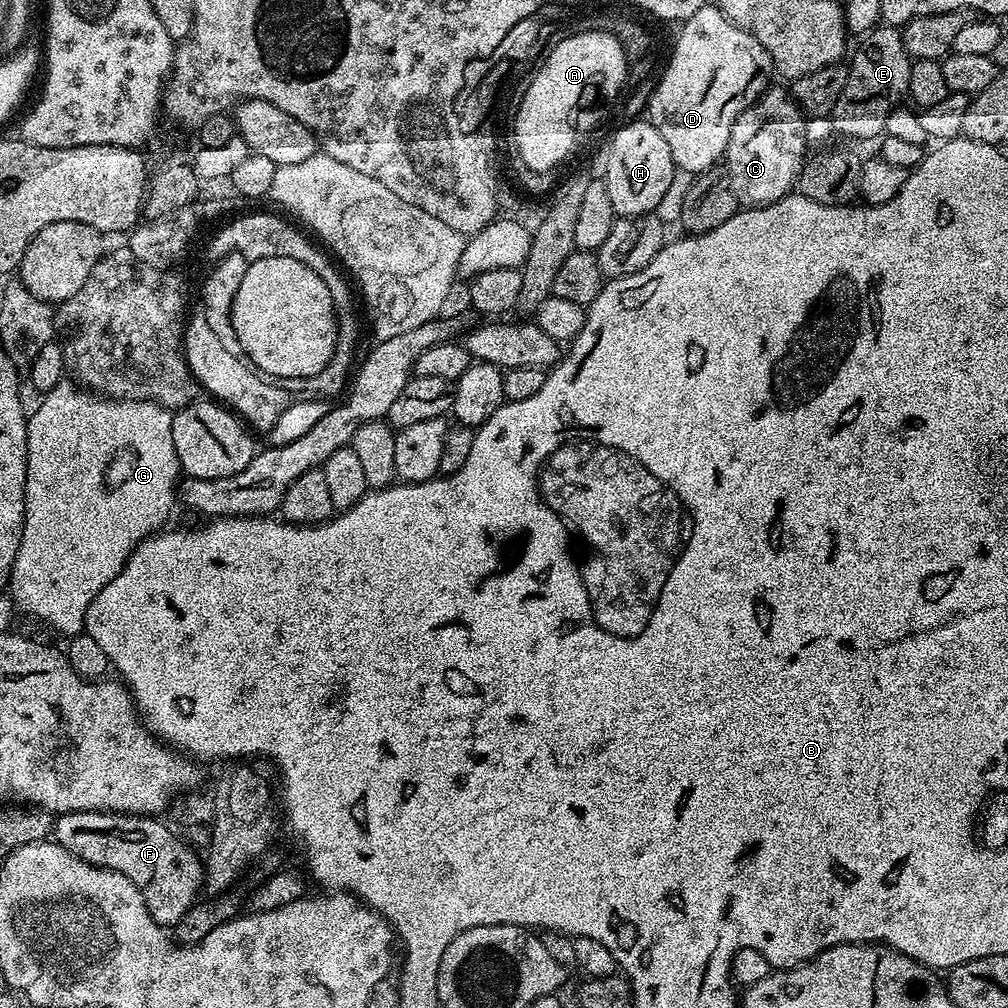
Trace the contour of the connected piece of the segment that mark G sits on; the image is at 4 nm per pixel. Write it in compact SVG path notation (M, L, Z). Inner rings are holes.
M61 382L56 388L43 393L41 400L44 401L37 406L33 416L31 413L27 417L28 473L26 474L26 490L24 491L24 533L16 561L12 567L10 595L16 601L16 607L21 613L29 612L30 615L37 616L42 623L49 624L54 631L61 632L64 636L76 636L84 632L86 610L92 599L123 570L125 562L132 555L136 545L141 540L146 540L153 535L161 527L159 524L167 518L168 511L172 508L172 496L174 500L178 492L178 481L181 479L182 469L174 450L173 413L167 407L158 402L145 402L140 398L131 398L132 400L104 398L108 400L102 400L98 397L101 395L93 394L75 383L72 383L73 385L68 383Z

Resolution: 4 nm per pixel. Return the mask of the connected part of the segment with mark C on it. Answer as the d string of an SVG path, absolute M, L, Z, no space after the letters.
M756 128L750 142L744 140L742 144L728 144L722 160L725 165L728 163L728 185L734 190L740 206L777 204L793 191L800 174L800 165L784 152L784 148L780 148L780 144L776 144L776 136L772 136L772 132L764 132L764 128Z

